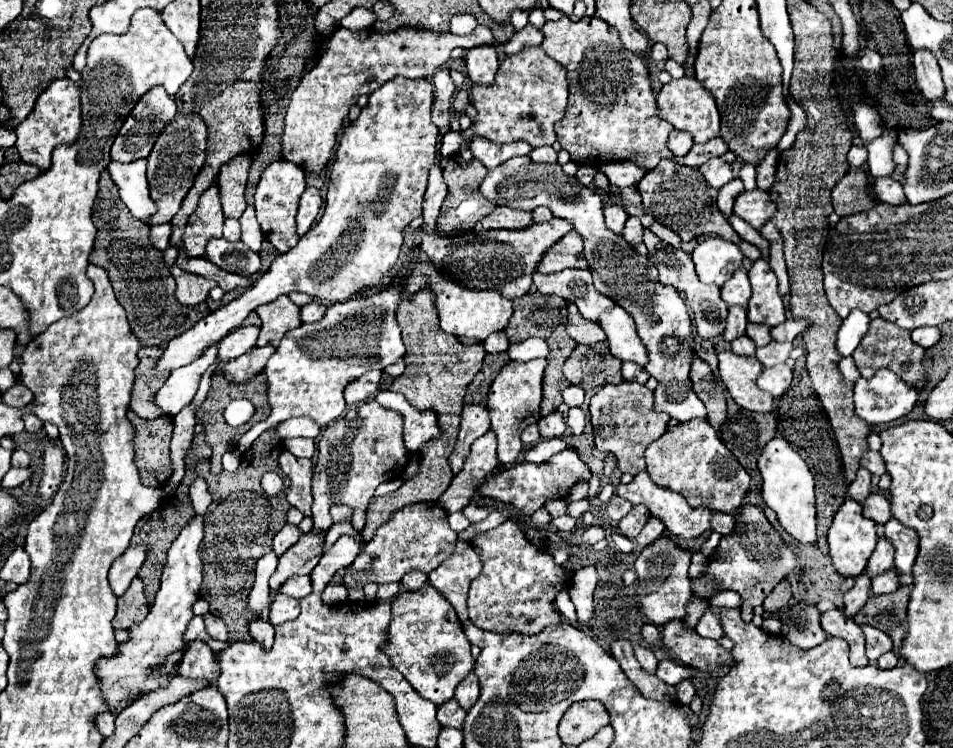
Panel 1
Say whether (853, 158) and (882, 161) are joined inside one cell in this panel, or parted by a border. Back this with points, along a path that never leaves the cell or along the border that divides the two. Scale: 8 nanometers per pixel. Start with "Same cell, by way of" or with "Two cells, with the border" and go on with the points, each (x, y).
Two cells, with the border (853, 146), (865, 146), (867, 148), (868, 159), (866, 167)

